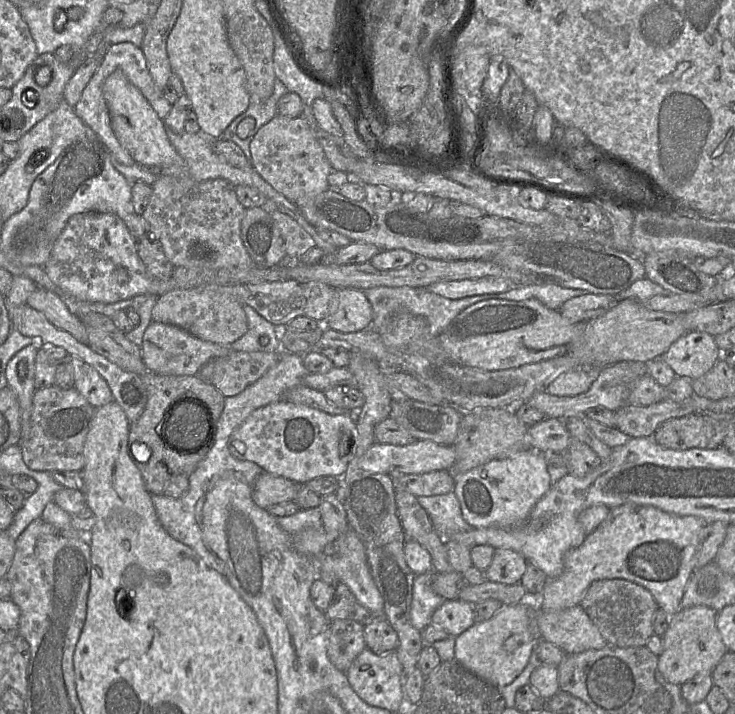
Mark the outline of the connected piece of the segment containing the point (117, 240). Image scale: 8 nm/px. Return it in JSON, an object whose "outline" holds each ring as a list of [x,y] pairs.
{"outline":[[[85,212],[72,216],[43,268],[64,294],[87,302],[114,303],[136,295],[160,297],[176,289],[172,276],[160,280],[147,272],[137,252],[137,241],[123,220],[111,213]]]}

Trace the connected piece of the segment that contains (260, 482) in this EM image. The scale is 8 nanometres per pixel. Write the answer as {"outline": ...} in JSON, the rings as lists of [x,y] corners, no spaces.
{"outline":[[[262,472],[254,483],[252,499],[263,509],[282,502],[295,501],[297,485],[287,478]]]}

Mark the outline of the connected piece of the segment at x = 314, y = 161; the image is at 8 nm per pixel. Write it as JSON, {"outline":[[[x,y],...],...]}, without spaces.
{"outline":[[[276,115],[270,122],[263,125],[250,142],[251,164],[258,174],[277,192],[288,198],[297,206],[302,206],[317,195],[328,190],[328,176],[332,171],[322,146],[317,141],[307,122],[301,117],[289,118]]]}

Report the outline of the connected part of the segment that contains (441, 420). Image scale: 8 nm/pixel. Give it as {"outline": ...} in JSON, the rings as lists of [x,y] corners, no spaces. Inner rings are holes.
{"outline":[[[406,398],[392,400],[389,417],[403,426],[415,440],[453,446],[463,414],[447,405]]]}

